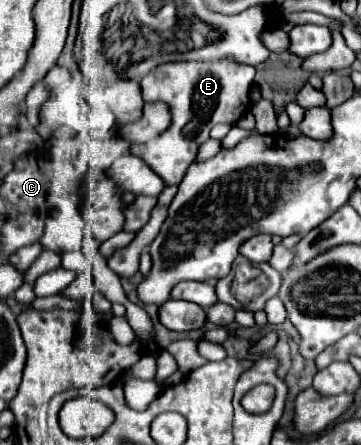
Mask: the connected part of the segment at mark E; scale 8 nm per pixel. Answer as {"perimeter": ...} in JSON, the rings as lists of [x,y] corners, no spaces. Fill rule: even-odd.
{"perimeter":[[[228,58],[222,62],[170,62],[156,66],[140,80],[142,96],[146,102],[166,102],[172,110],[172,126],[148,144],[130,146],[130,152],[140,156],[166,184],[178,186],[182,174],[194,162],[198,146],[210,138],[210,128],[220,122],[238,122],[250,108],[246,106],[250,104],[250,90],[252,102],[260,100],[258,90],[252,86],[254,76],[254,66],[230,62]]]}

